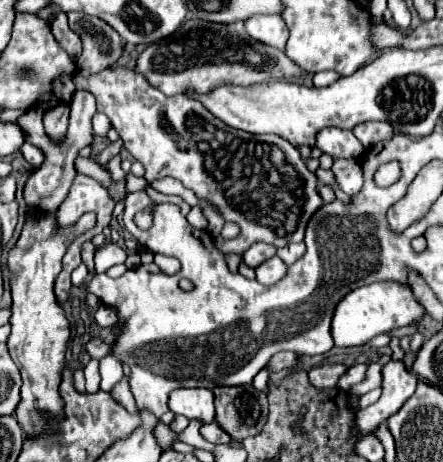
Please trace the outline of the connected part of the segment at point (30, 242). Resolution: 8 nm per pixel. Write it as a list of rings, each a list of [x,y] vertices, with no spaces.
[[[55,214],[27,218],[23,232],[7,256],[11,270],[11,292],[13,292],[13,314],[11,314],[11,336],[7,340],[9,354],[17,364],[23,386],[21,402],[15,410],[17,422],[23,426],[25,434],[41,434],[47,424],[43,412],[49,412],[55,420],[63,416],[63,400],[59,396],[61,368],[65,362],[67,342],[71,338],[69,320],[63,308],[57,304],[53,294],[53,282],[61,272],[61,258],[65,256],[69,244],[83,232],[95,226],[95,216],[85,214],[73,228],[59,228]]]

